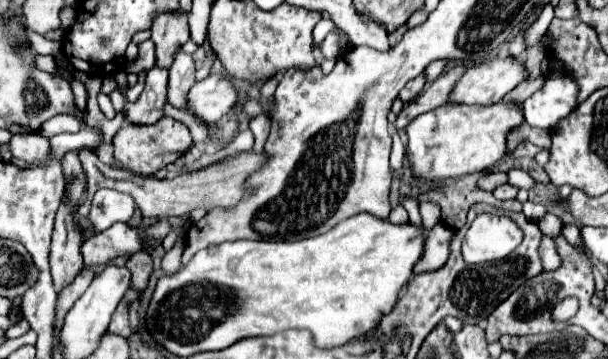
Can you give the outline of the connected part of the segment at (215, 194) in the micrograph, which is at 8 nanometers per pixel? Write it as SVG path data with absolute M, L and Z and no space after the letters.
M81 149L79 151L79 161L83 165L83 171L87 175L87 189L85 189L85 199L79 207L79 213L87 217L87 209L91 209L91 197L95 195L97 189L103 189L103 187L109 187L109 189L115 189L115 191L121 191L121 193L129 193L135 201L135 205L141 209L143 217L157 217L157 219L163 219L163 217L181 217L197 207L205 207L205 209L213 209L213 207L233 207L241 195L243 195L243 183L245 179L257 171L263 161L265 161L265 155L263 153L239 153L235 157L229 157L217 165L211 165L199 173L181 173L177 175L175 179L153 179L153 177L141 177L141 175L135 175L135 173L129 173L129 171L123 171L123 169L115 169L115 167L105 167L99 157L89 151L89 149Z

